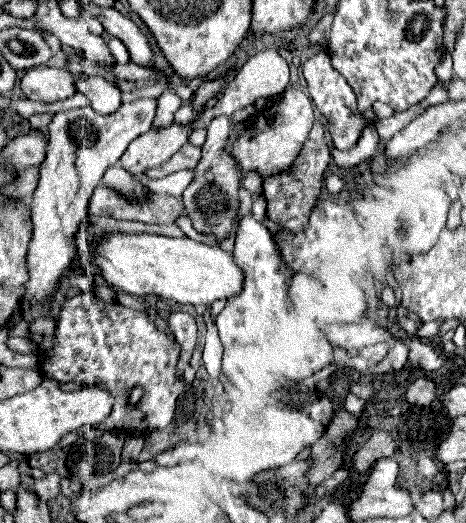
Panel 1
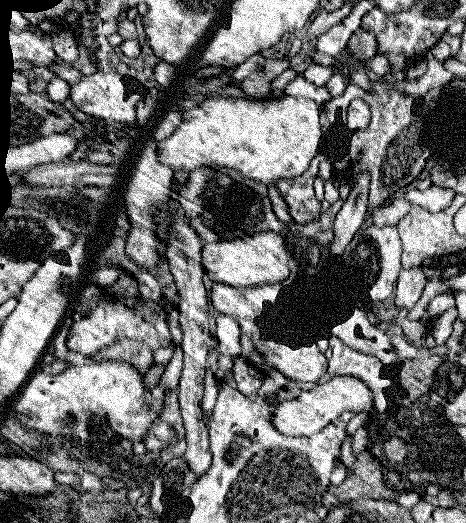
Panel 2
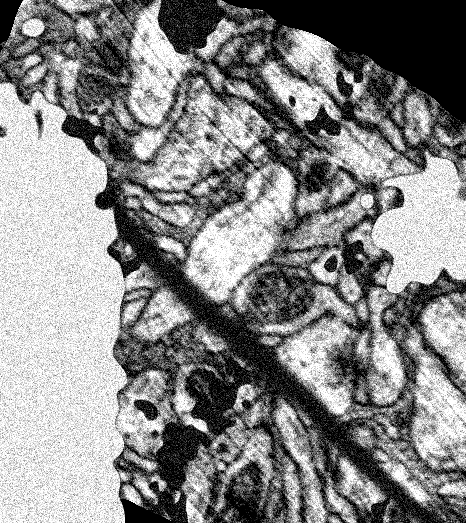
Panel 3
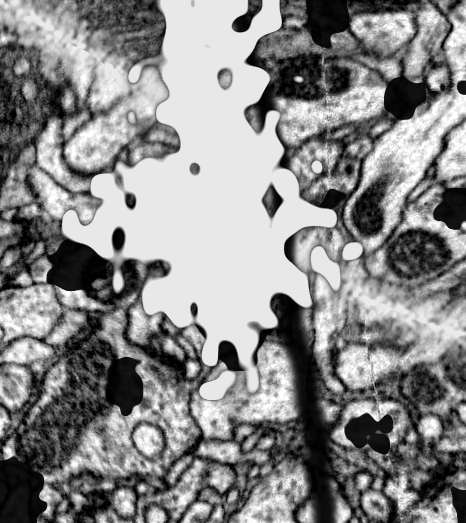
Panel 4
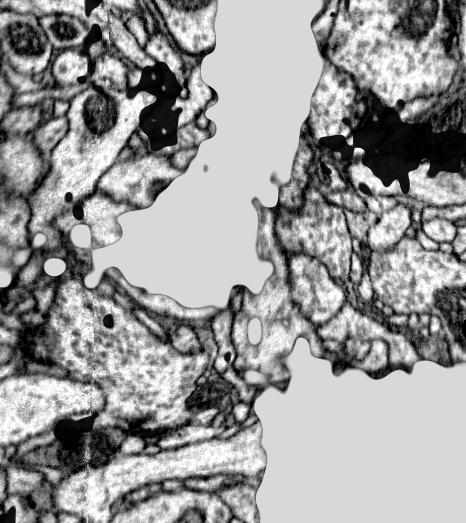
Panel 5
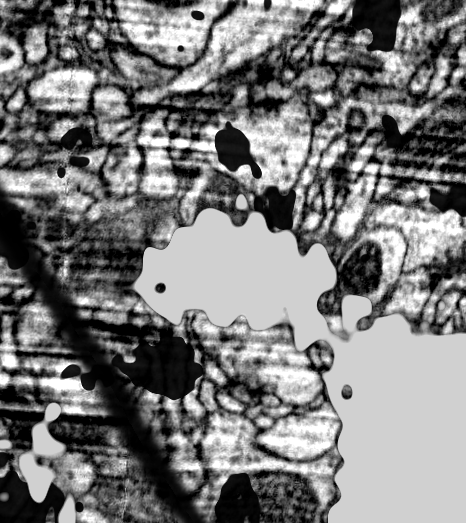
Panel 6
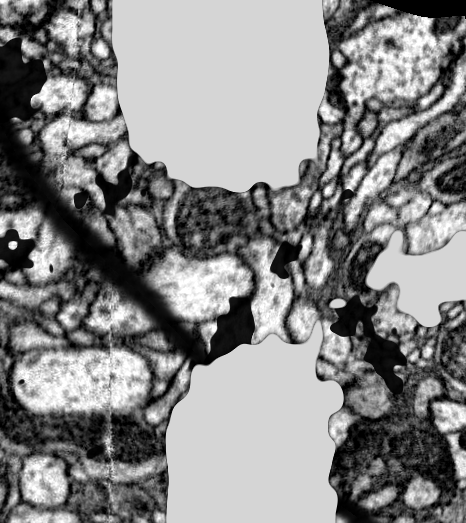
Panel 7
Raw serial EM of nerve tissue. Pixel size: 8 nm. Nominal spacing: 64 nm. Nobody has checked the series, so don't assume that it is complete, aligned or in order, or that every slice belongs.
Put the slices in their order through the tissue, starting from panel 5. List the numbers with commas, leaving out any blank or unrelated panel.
5, 1, 3, 7, 6, 2, 4

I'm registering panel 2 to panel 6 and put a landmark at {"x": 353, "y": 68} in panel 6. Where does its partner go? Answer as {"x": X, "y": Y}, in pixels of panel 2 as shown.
{"x": 352, "y": 65}

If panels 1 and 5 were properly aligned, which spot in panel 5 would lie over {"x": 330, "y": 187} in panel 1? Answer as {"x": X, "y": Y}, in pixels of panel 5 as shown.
{"x": 320, "y": 182}

